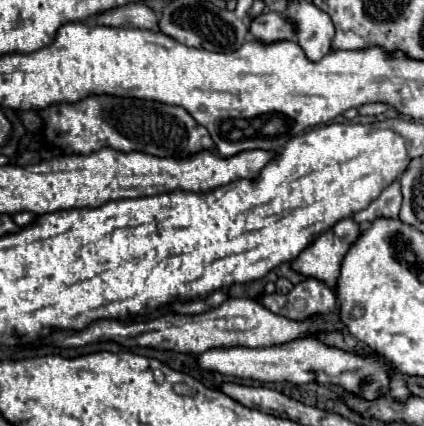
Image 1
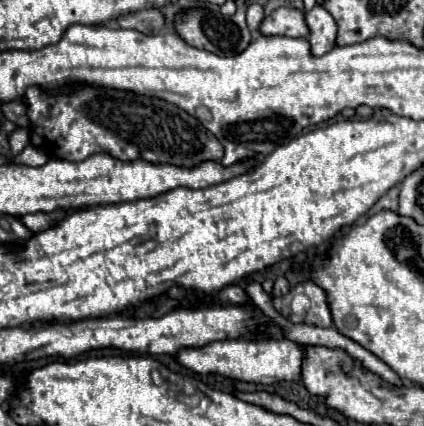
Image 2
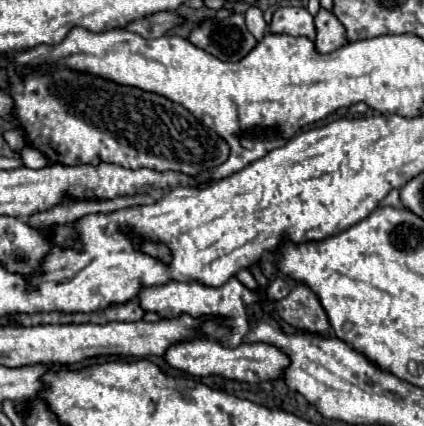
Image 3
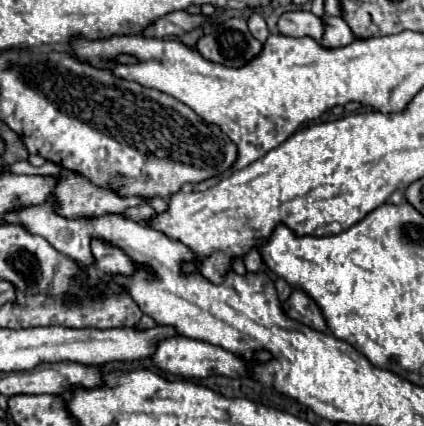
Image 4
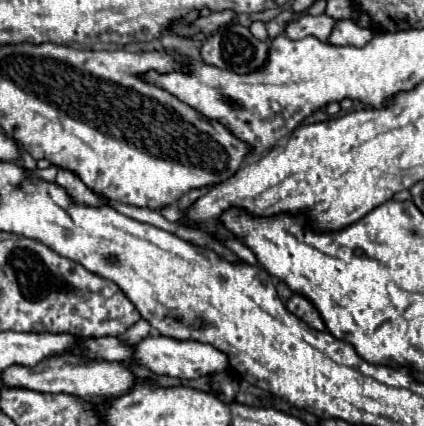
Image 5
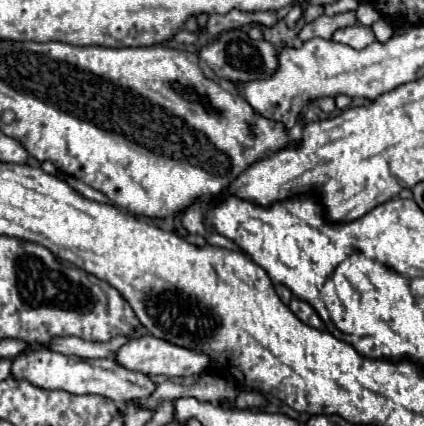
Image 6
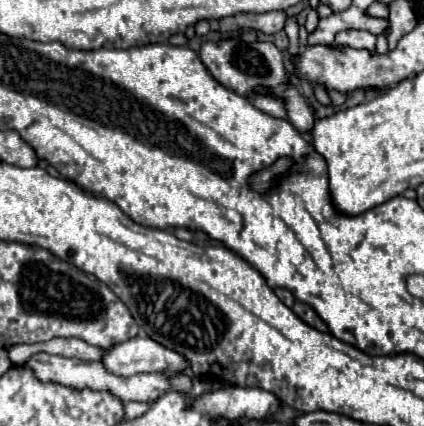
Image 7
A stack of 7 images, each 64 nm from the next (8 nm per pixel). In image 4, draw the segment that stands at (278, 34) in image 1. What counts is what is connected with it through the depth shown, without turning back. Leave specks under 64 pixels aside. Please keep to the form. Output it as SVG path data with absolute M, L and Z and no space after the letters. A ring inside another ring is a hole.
M296 10L296 12L286 12L280 16L278 30L284 36L292 36L292 38L310 36L320 42L322 34L324 34L324 22L322 22L322 18L314 16L312 12Z

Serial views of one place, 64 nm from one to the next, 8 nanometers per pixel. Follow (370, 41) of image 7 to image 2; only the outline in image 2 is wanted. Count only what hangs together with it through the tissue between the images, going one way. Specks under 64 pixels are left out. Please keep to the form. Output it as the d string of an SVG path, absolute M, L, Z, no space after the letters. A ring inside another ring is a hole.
M314 6L314 10L306 12L306 22L310 28L308 42L312 46L314 56L322 56L336 46L336 20L324 6Z

